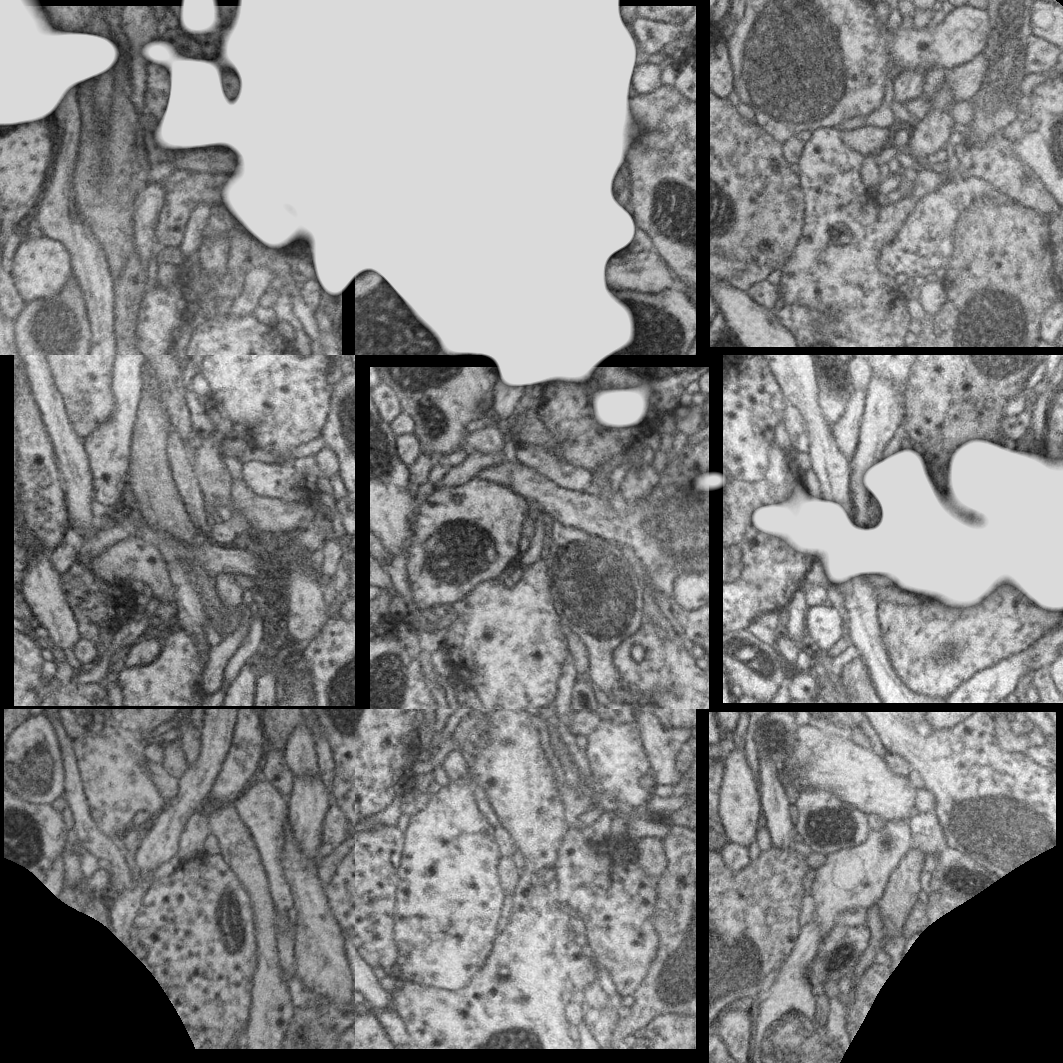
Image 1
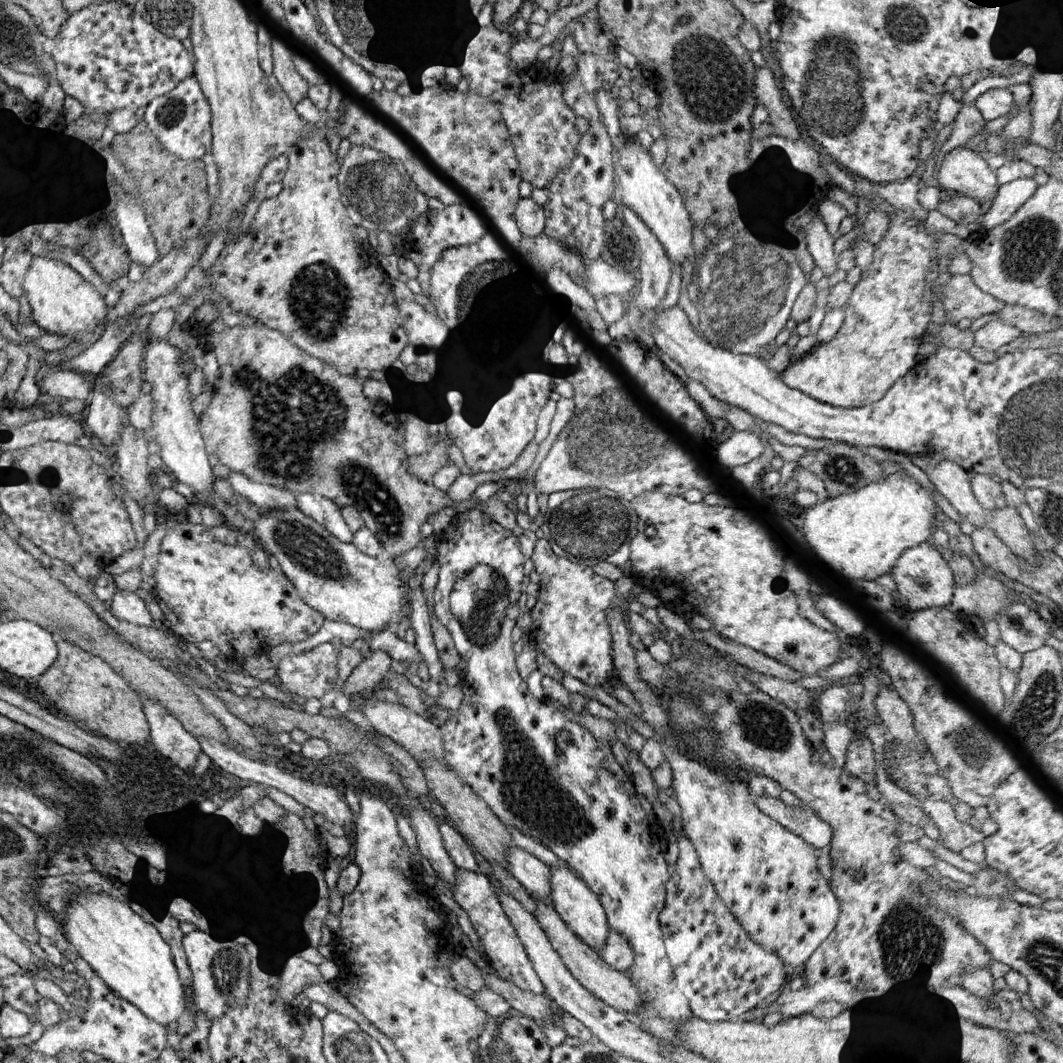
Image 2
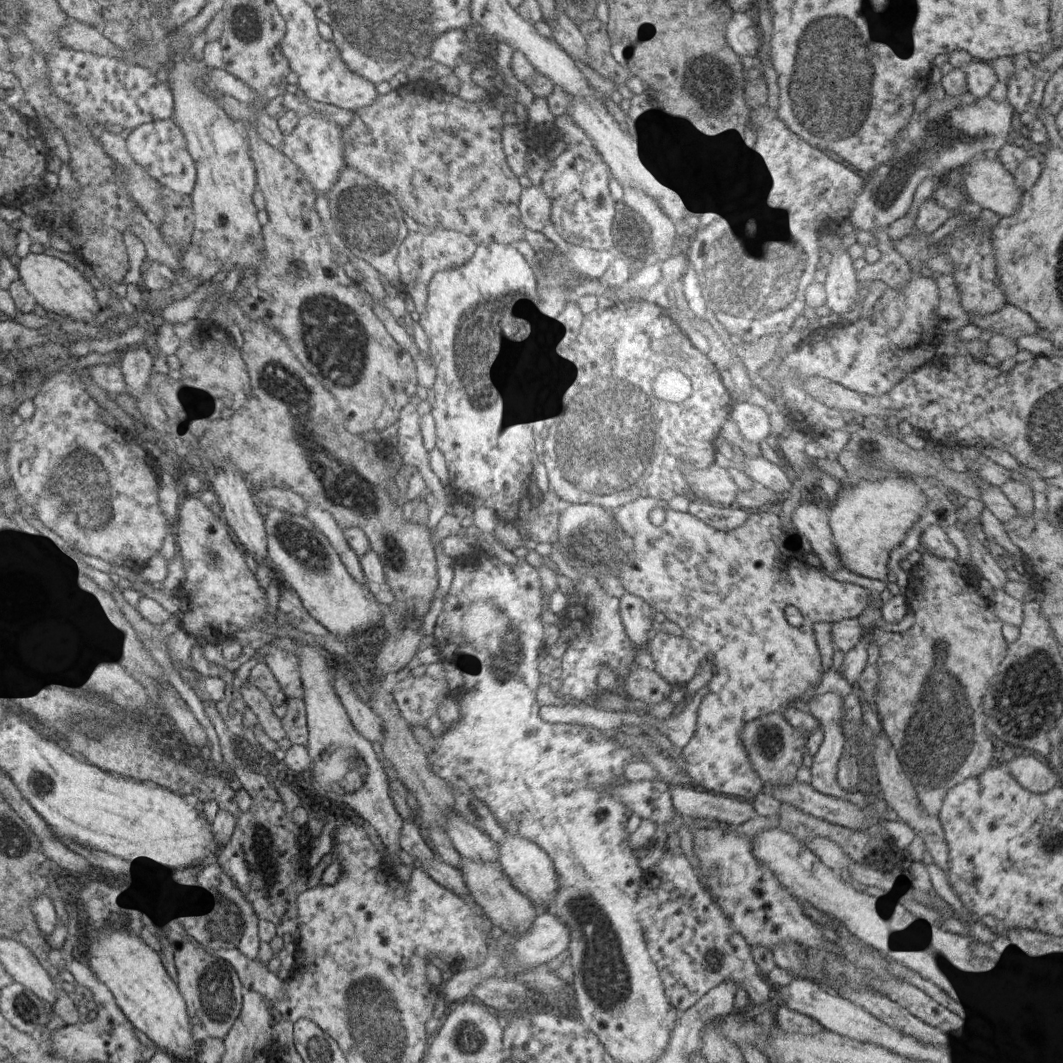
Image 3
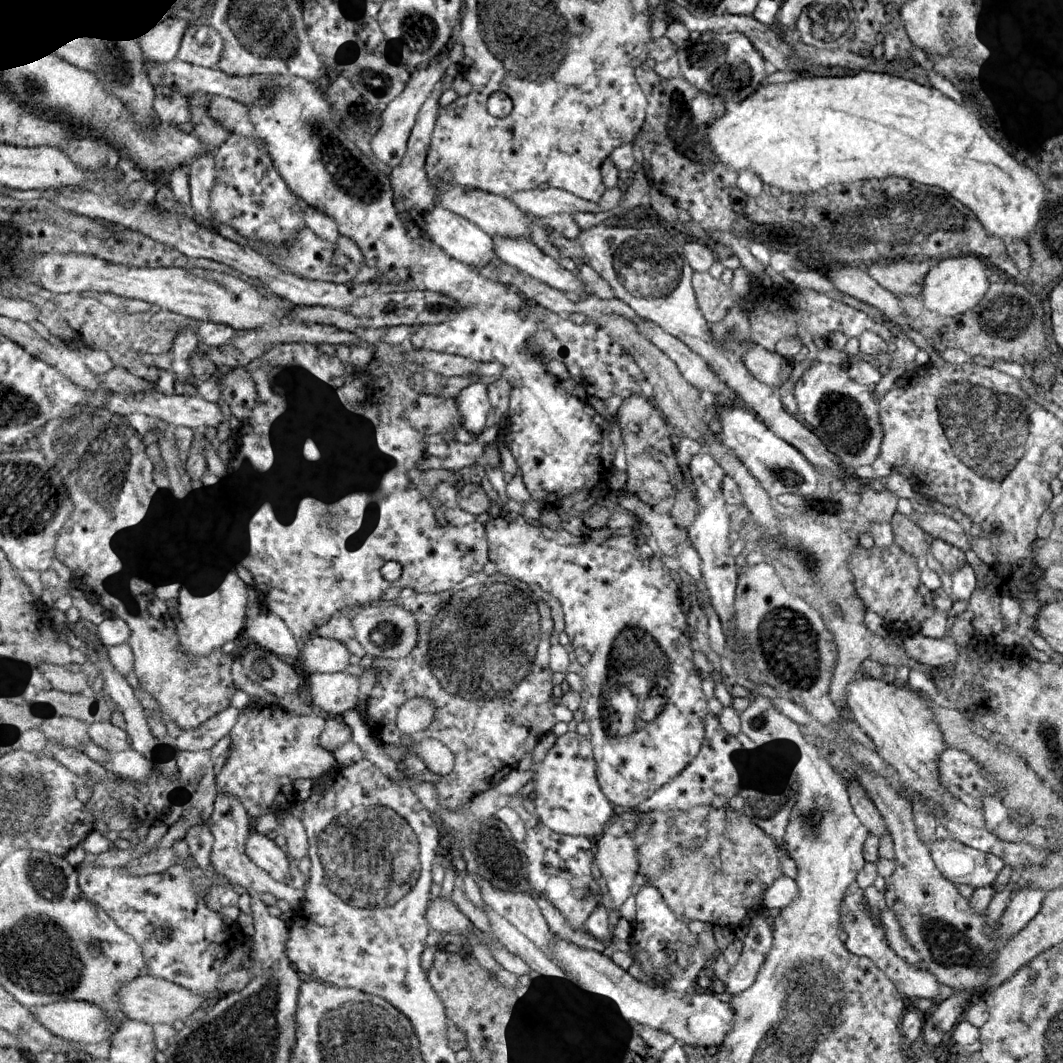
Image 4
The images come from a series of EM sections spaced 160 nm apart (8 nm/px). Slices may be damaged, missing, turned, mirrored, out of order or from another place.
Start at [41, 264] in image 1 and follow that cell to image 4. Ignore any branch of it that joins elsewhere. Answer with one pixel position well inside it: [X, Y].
[953, 284]

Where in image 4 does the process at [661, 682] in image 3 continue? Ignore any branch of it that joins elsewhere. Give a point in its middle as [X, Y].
[428, 414]

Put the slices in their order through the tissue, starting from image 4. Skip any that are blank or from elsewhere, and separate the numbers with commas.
4, 3, 2, 1

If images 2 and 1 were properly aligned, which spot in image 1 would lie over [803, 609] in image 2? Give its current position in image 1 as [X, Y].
[654, 770]

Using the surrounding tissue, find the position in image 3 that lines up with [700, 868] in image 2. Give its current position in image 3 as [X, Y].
[678, 856]

